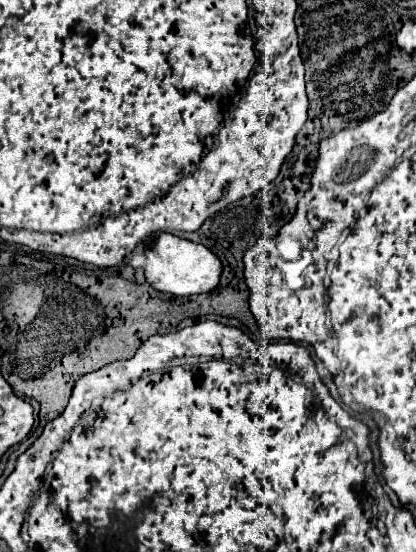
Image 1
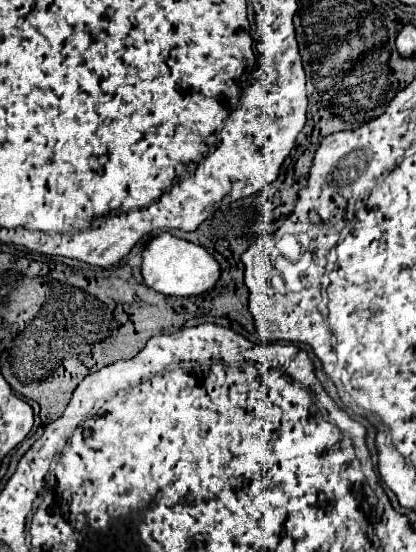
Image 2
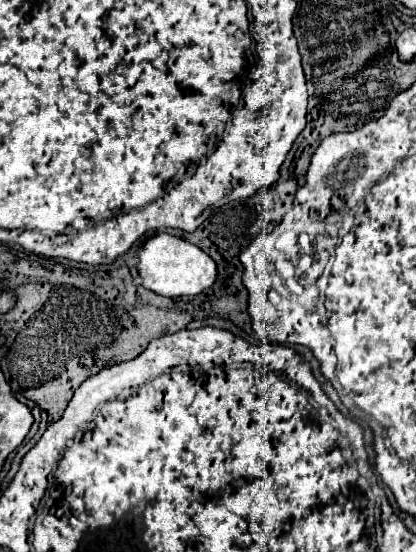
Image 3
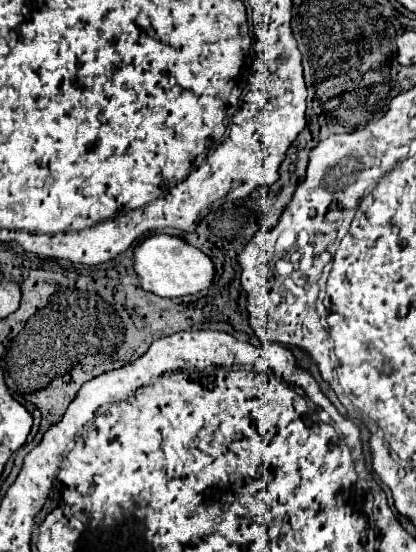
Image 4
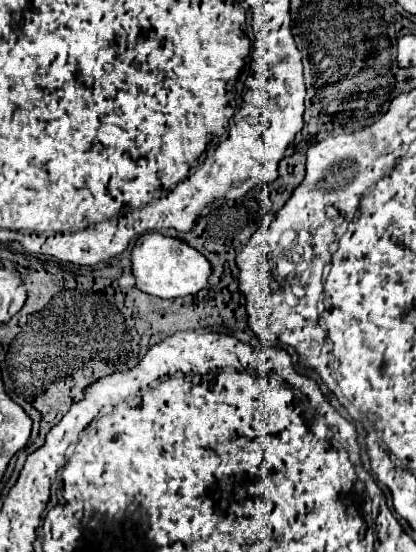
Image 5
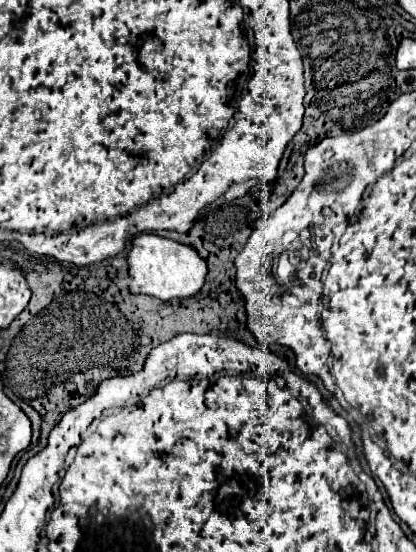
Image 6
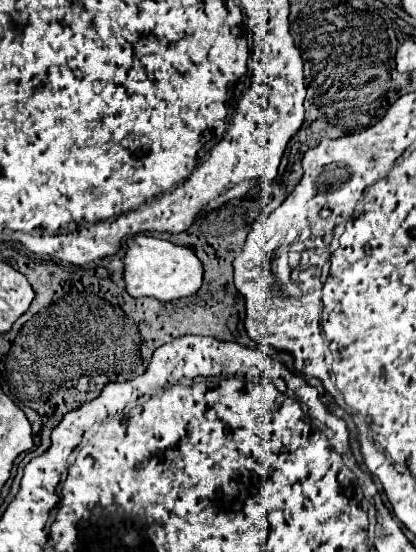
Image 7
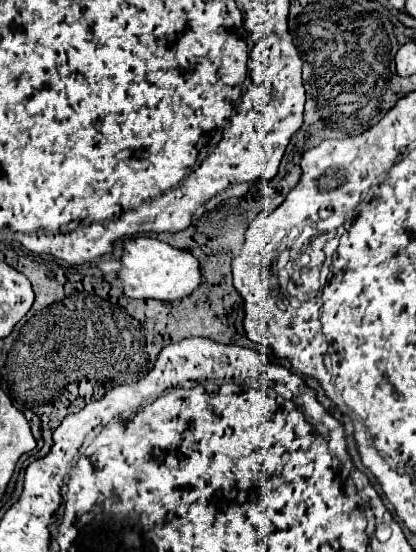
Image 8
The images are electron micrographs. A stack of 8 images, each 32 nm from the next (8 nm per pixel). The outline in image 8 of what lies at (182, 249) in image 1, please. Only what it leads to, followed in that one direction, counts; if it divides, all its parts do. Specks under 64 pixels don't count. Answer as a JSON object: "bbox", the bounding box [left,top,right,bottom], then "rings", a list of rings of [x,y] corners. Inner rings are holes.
{"bbox":[118,236,200,302],"rings":[[[134,236],[124,240],[122,270],[118,278],[124,284],[124,292],[130,298],[154,298],[162,302],[172,302],[176,298],[190,296],[200,286],[200,262],[182,248],[174,248],[162,240],[148,236]]]}

